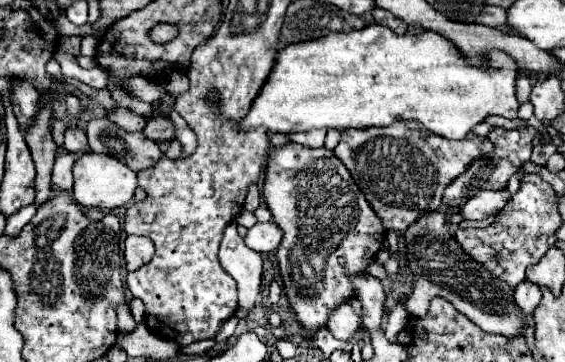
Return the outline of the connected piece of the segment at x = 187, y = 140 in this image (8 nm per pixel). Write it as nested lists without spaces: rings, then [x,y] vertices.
[[[171,112],[171,118],[173,118],[175,124],[177,124],[177,140],[179,140],[179,144],[183,146],[181,158],[187,158],[187,156],[191,156],[191,154],[195,152],[195,148],[197,148],[197,138],[195,138],[193,130],[187,126],[187,122],[183,122],[183,118],[177,116],[177,112]]]

